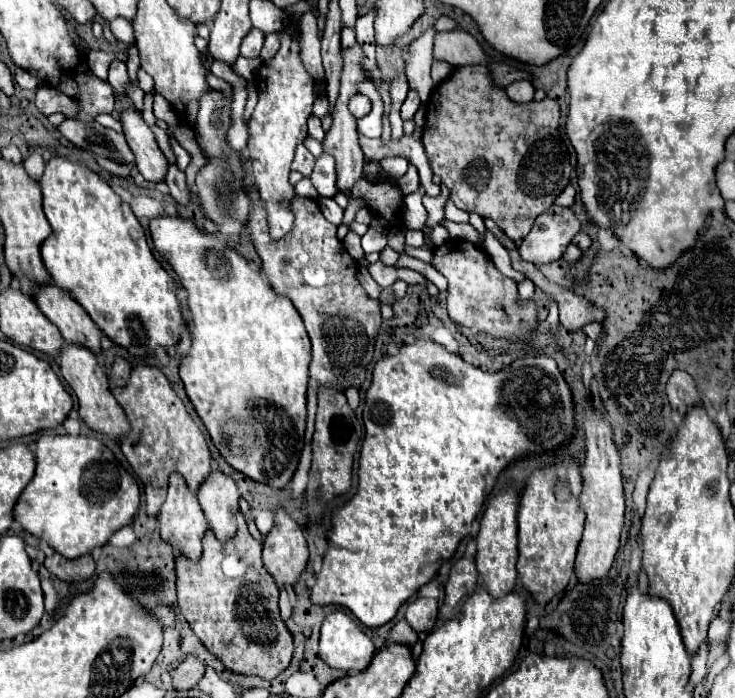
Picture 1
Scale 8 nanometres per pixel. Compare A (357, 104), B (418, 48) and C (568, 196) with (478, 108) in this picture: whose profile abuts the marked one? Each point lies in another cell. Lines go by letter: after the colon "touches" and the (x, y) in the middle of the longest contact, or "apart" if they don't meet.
A: apart
B: touches (429, 94)
C: touches (560, 193)

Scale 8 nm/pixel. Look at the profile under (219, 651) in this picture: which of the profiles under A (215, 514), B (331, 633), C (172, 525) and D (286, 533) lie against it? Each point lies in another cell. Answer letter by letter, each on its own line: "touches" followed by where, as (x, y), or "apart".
A: touches (214, 535)
B: apart
C: touches (201, 552)
D: touches (270, 576)

